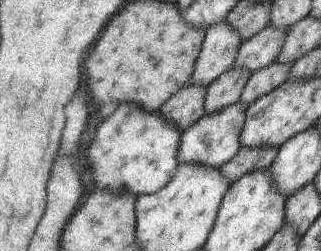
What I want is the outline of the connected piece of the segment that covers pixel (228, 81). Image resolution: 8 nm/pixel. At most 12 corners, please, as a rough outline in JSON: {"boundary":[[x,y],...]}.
{"boundary":[[231,68],[209,84],[205,114],[239,101],[251,70]]}

